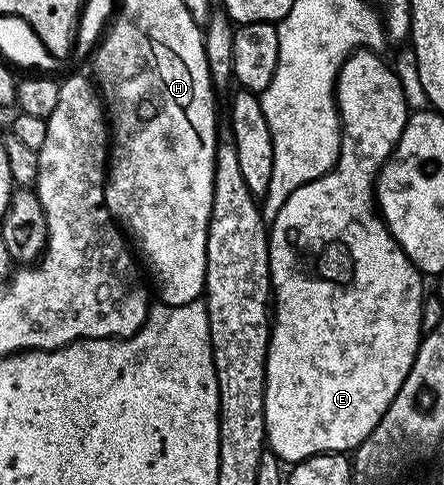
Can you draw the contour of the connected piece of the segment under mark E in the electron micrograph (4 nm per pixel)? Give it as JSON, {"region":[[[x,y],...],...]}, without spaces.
{"region":[[[358,50],[353,55],[348,56],[345,64],[341,67],[341,73],[337,76],[337,112],[341,115],[341,152],[337,156],[337,161],[333,164],[333,169],[327,174],[323,174],[318,180],[307,182],[303,186],[299,186],[299,190],[295,190],[291,194],[291,198],[287,198],[287,202],[283,202],[283,206],[279,210],[279,214],[271,222],[271,227],[268,229],[269,234],[269,282],[271,285],[271,331],[269,333],[269,353],[265,359],[265,439],[267,441],[268,451],[274,452],[281,460],[286,460],[286,465],[292,466],[298,464],[301,460],[306,460],[312,456],[318,456],[320,452],[343,452],[346,454],[352,453],[361,445],[361,443],[369,437],[375,430],[375,426],[383,418],[385,411],[391,406],[391,402],[395,398],[395,394],[399,394],[399,386],[403,386],[403,382],[407,378],[407,374],[411,370],[411,366],[415,362],[415,354],[418,346],[421,345],[421,304],[427,295],[427,289],[421,285],[423,273],[421,269],[411,262],[411,258],[399,246],[399,242],[389,232],[389,227],[385,225],[385,219],[380,214],[377,207],[377,198],[375,189],[377,186],[377,176],[381,173],[381,167],[388,160],[389,155],[395,150],[395,146],[399,142],[399,138],[405,129],[405,123],[409,121],[411,109],[405,102],[405,95],[399,86],[399,78],[396,71],[392,67],[389,68],[380,60],[378,53],[373,50]]]}

